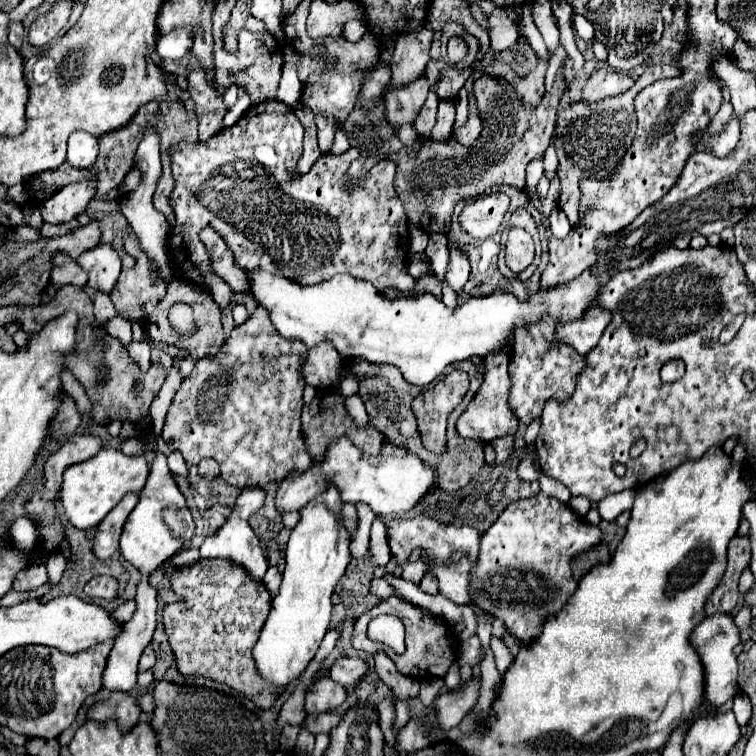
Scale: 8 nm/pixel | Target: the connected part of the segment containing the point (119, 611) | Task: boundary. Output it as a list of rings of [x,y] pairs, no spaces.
[[[134,600],[123,603],[115,611],[112,612],[113,618],[120,624],[125,623],[131,619],[135,612],[136,603]]]

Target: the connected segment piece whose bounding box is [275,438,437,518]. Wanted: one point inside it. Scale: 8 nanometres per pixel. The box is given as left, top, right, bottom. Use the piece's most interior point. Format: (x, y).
(391, 486)

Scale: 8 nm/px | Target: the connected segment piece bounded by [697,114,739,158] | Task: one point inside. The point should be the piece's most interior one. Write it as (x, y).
(720, 145)

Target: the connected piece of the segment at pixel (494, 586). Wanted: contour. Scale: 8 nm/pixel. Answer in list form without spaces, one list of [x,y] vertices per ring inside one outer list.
[[[539,492],[531,498],[519,498],[511,502],[497,522],[483,534],[477,562],[471,568],[469,582],[469,598],[471,604],[481,608],[483,614],[499,618],[507,632],[517,638],[521,644],[531,644],[541,634],[541,626],[549,616],[555,616],[565,606],[567,598],[577,590],[577,582],[573,578],[571,560],[581,552],[587,552],[603,542],[603,532],[599,526],[581,524],[581,516],[575,514],[567,504],[557,498],[545,496]]]

